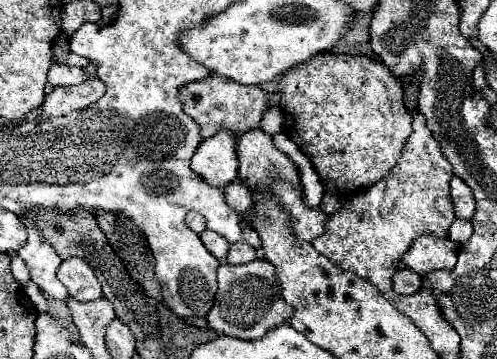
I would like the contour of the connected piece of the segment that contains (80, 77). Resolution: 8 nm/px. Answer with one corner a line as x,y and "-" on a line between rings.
53,64
47,72
47,82
51,86
73,86
87,80
87,74
79,66
65,66
65,64

